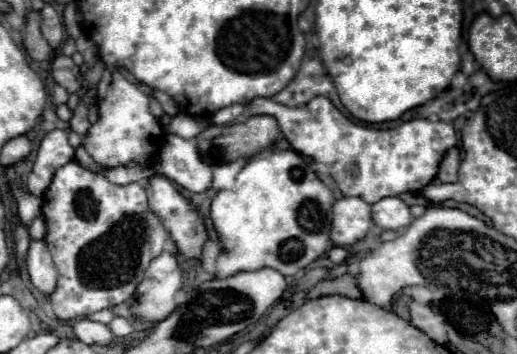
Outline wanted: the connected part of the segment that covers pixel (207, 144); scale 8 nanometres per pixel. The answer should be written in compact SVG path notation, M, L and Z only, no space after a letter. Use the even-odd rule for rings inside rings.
M256 115L256 117L250 117L248 123L210 125L196 139L198 139L198 153L200 153L202 161L208 165L222 165L222 163L246 159L246 157L252 157L260 151L270 149L278 139L278 125L276 125L276 119L272 119L270 115L264 115L264 117ZM262 129L264 129L264 133L262 133ZM246 131L248 131L248 139L246 139ZM262 137L264 137L264 147L262 147Z

